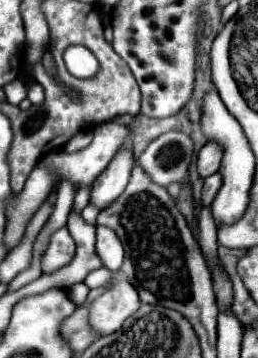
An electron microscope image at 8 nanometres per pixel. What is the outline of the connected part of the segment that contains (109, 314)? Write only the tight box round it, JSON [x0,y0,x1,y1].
[90,279,140,335]

